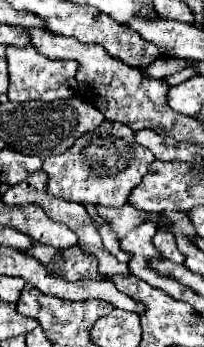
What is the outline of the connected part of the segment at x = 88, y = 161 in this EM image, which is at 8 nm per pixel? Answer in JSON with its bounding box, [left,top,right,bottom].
[42,121,154,207]

